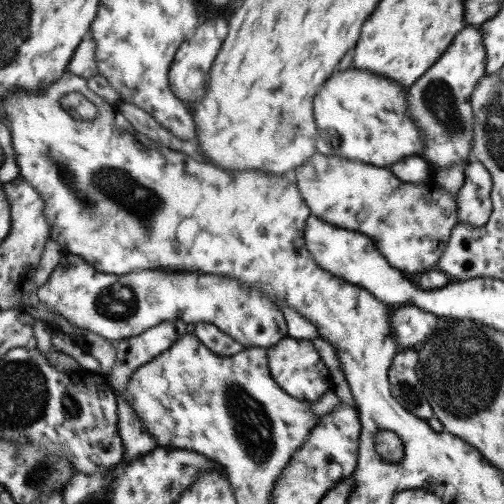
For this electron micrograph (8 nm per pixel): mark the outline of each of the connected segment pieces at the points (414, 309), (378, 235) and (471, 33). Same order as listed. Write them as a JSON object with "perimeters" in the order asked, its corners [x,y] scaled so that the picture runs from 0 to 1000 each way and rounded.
{"perimeters":[[[[821,603],[790,611],[776,623],[776,647],[780,667],[794,692],[821,687],[829,679],[841,679],[857,661],[865,659],[877,643],[869,643],[869,631],[857,619],[845,619]]],[[[627,300],[599,331],[587,335],[587,369],[599,397],[625,431],[671,452],[716,460],[748,486],[774,528],[800,542],[837,540],[865,530],[877,500],[885,496],[895,460],[905,448],[907,395],[861,355],[821,365],[794,357],[770,331],[748,331],[673,310],[643,310]]],[[[956,50],[925,52],[901,73],[889,99],[865,125],[808,175],[810,228],[837,254],[845,294],[835,310],[855,331],[931,325],[938,315],[940,234],[935,192],[948,161],[966,145],[964,121]]]]}

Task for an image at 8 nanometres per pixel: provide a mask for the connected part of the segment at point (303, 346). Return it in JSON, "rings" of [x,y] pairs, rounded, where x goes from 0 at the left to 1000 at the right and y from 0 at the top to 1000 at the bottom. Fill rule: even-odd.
{"rings":[[[567,669],[532,688],[532,730],[548,762],[587,792],[625,796],[663,770],[657,736],[635,710],[631,688],[617,675]]]}

